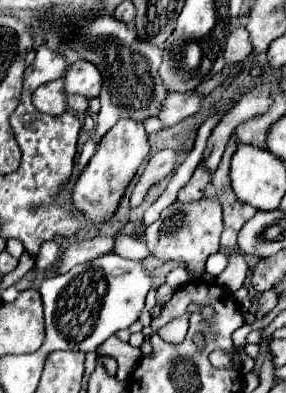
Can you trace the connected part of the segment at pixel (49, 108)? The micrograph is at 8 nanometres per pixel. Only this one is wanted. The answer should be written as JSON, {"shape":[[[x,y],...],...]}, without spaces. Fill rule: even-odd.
{"shape":[[[53,80],[43,86],[39,86],[33,92],[33,104],[43,112],[43,114],[63,114],[67,110],[65,94],[63,94],[63,80]]]}

